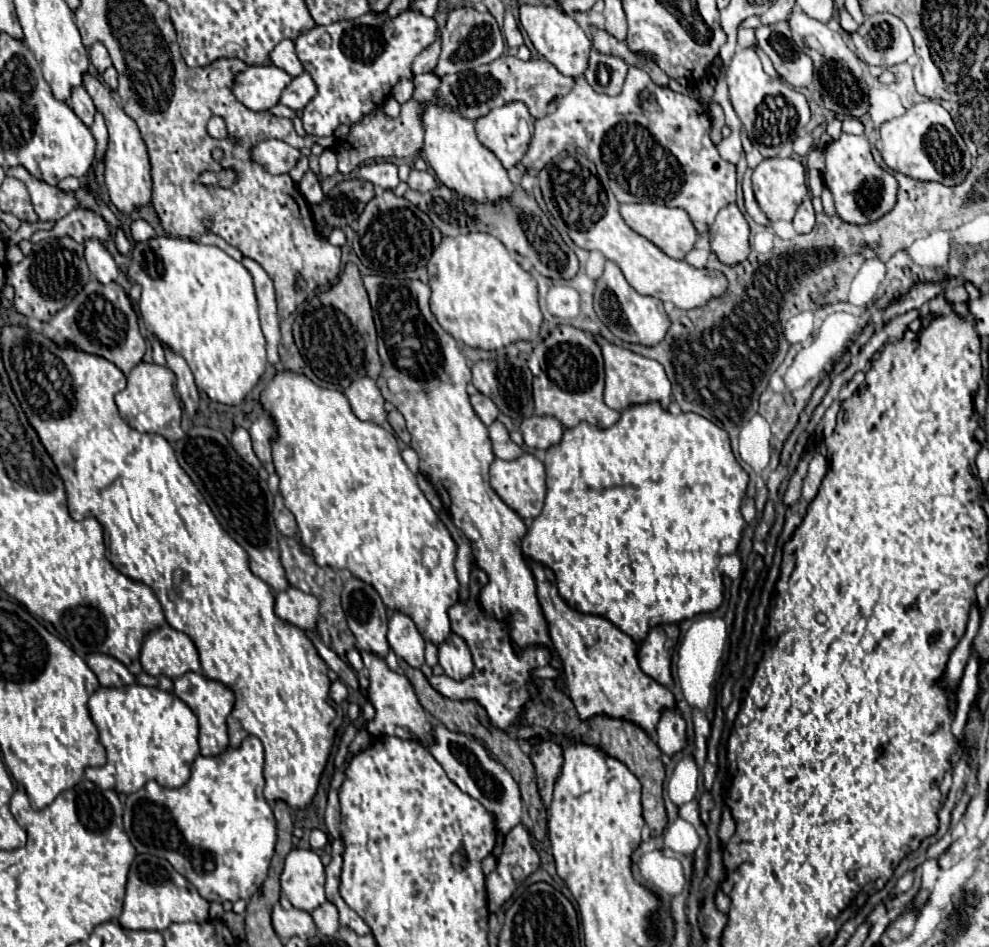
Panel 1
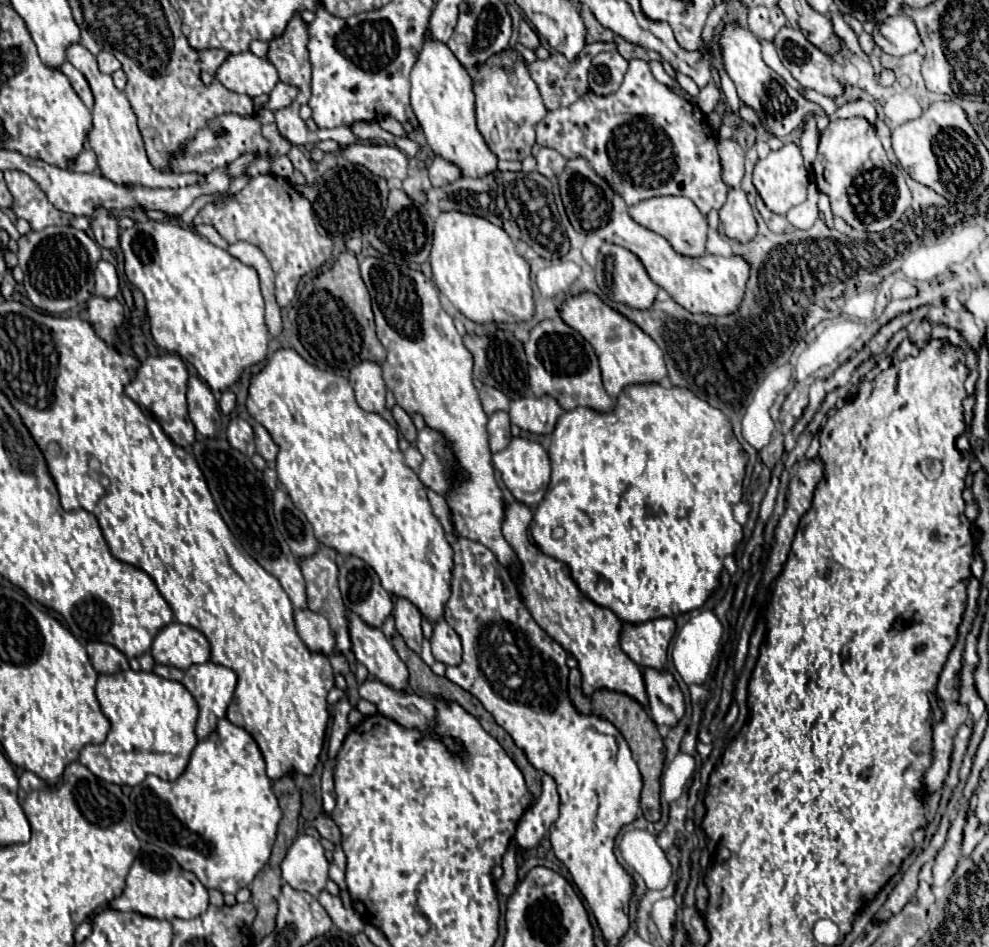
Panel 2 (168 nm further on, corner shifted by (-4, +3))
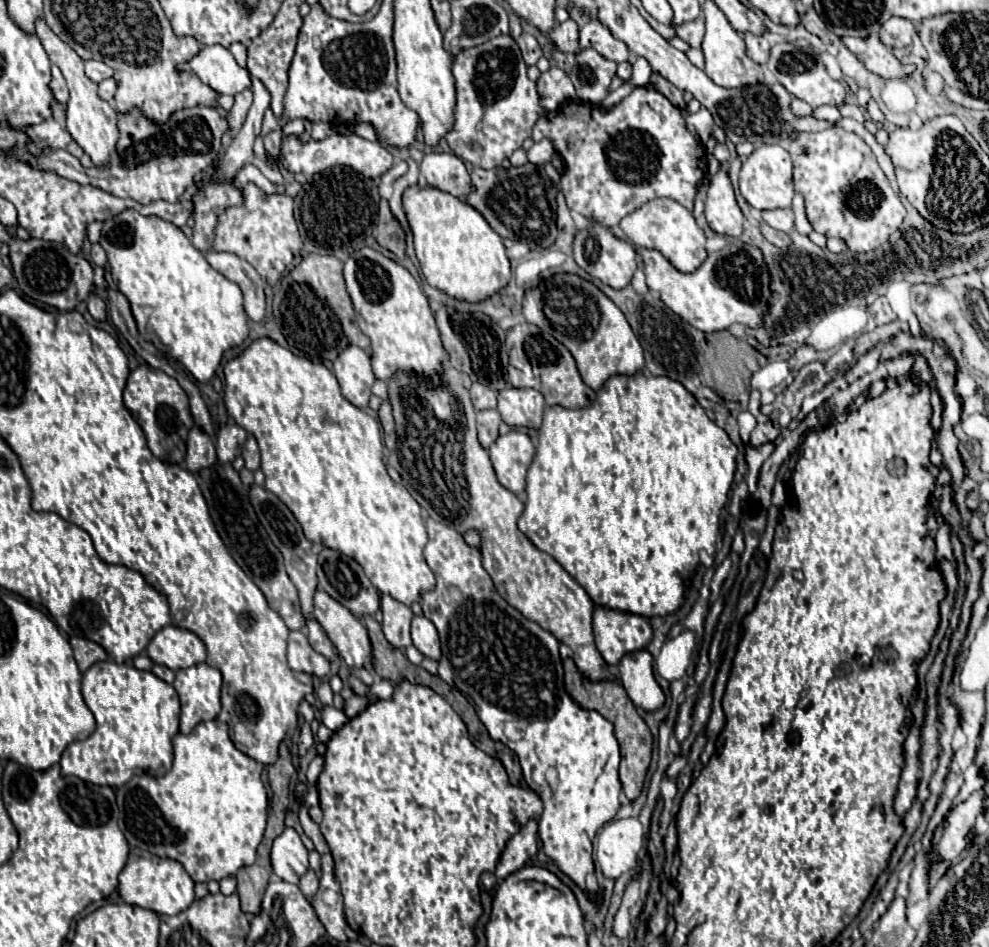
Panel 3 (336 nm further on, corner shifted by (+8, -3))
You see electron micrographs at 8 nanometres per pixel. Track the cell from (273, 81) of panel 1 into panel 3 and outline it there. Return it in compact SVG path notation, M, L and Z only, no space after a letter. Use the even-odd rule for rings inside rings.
M219 44L201 46L201 52L189 62L189 68L199 76L201 82L219 94L235 96L241 90L251 88L249 70L239 66L233 54Z

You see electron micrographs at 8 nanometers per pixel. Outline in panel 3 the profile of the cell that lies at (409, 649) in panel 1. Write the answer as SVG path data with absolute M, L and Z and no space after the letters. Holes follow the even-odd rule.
M385 594L381 598L381 610L383 610L381 626L387 642L399 650L405 650L407 646L411 646L411 634L409 634L409 626L413 620L411 608Z

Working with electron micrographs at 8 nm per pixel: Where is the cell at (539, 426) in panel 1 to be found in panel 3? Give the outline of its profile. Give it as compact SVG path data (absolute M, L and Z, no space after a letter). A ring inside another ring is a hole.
M507 388L497 394L499 414L511 428L533 428L541 426L541 416L545 410L545 398L541 392L531 388Z

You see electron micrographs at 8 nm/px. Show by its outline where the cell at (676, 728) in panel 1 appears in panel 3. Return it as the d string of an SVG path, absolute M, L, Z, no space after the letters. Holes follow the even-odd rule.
M647 650L631 652L621 660L619 678L629 698L643 712L655 712L663 708L665 694L653 674L653 658Z

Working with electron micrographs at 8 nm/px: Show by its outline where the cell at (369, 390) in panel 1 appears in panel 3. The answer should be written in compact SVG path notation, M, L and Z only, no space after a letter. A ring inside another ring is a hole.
M349 346L333 362L333 372L341 386L341 394L353 406L367 408L371 386L375 382L369 354L357 346Z

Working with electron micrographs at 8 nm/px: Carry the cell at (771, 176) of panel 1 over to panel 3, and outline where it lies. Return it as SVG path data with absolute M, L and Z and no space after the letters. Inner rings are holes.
M759 146L745 162L739 172L741 196L757 210L789 208L793 198L793 164L789 152L781 146Z

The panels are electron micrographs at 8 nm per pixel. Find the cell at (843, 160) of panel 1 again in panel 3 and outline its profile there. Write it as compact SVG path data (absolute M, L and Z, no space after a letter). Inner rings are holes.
M827 128L813 134L801 134L791 146L795 190L803 194L811 226L847 242L853 252L879 248L901 226L905 208L879 168L875 154L855 132Z

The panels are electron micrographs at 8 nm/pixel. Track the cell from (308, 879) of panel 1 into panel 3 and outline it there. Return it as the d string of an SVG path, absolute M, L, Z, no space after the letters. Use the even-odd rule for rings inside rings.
M285 828L281 836L275 838L271 848L273 872L291 884L299 884L301 876L309 870L307 848L303 846L299 834L293 828Z

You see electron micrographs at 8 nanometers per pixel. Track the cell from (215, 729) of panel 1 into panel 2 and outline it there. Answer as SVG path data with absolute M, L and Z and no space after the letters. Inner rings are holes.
M211 660L205 664L193 664L185 670L183 686L199 704L199 718L195 726L199 740L209 736L209 732L213 732L213 728L217 726L217 720L225 716L235 692L235 684L235 672Z

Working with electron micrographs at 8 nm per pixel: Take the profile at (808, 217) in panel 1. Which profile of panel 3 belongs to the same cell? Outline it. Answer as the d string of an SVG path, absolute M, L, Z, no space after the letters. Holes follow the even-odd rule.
M783 208L783 210L767 210L763 212L763 220L781 232L791 232L795 226L795 214L791 208Z

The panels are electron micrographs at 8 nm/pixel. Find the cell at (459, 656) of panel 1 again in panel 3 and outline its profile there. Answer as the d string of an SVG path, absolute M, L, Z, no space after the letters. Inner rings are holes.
M415 616L411 622L411 638L413 638L415 648L425 658L431 658L431 660L441 658L441 644L439 644L439 636L433 622L429 622L423 616Z

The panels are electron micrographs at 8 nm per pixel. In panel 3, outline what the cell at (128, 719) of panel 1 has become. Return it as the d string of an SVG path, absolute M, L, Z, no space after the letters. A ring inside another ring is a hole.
M97 662L83 674L83 698L95 716L97 728L87 740L73 742L65 748L59 762L63 776L77 776L85 782L119 788L129 782L129 778L135 774L161 776L169 772L169 766L173 764L173 734L179 732L181 714L181 704L171 684L163 682L151 672L137 670L131 664Z

